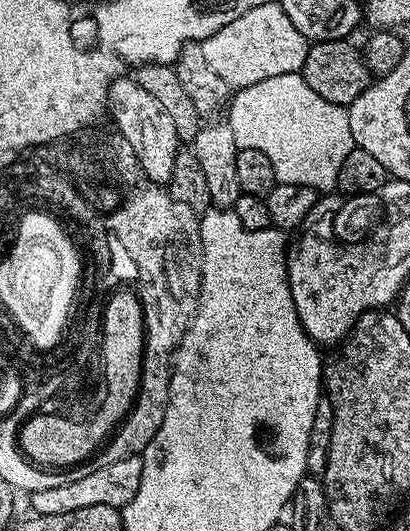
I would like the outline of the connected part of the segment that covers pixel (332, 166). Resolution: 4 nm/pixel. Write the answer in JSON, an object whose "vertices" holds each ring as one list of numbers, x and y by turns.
{"vertices":[[297,72,266,78,236,92,239,96,282,96,282,148,268,155,278,183,308,185,320,192,337,185,341,163,356,146,343,105,320,97]]}

